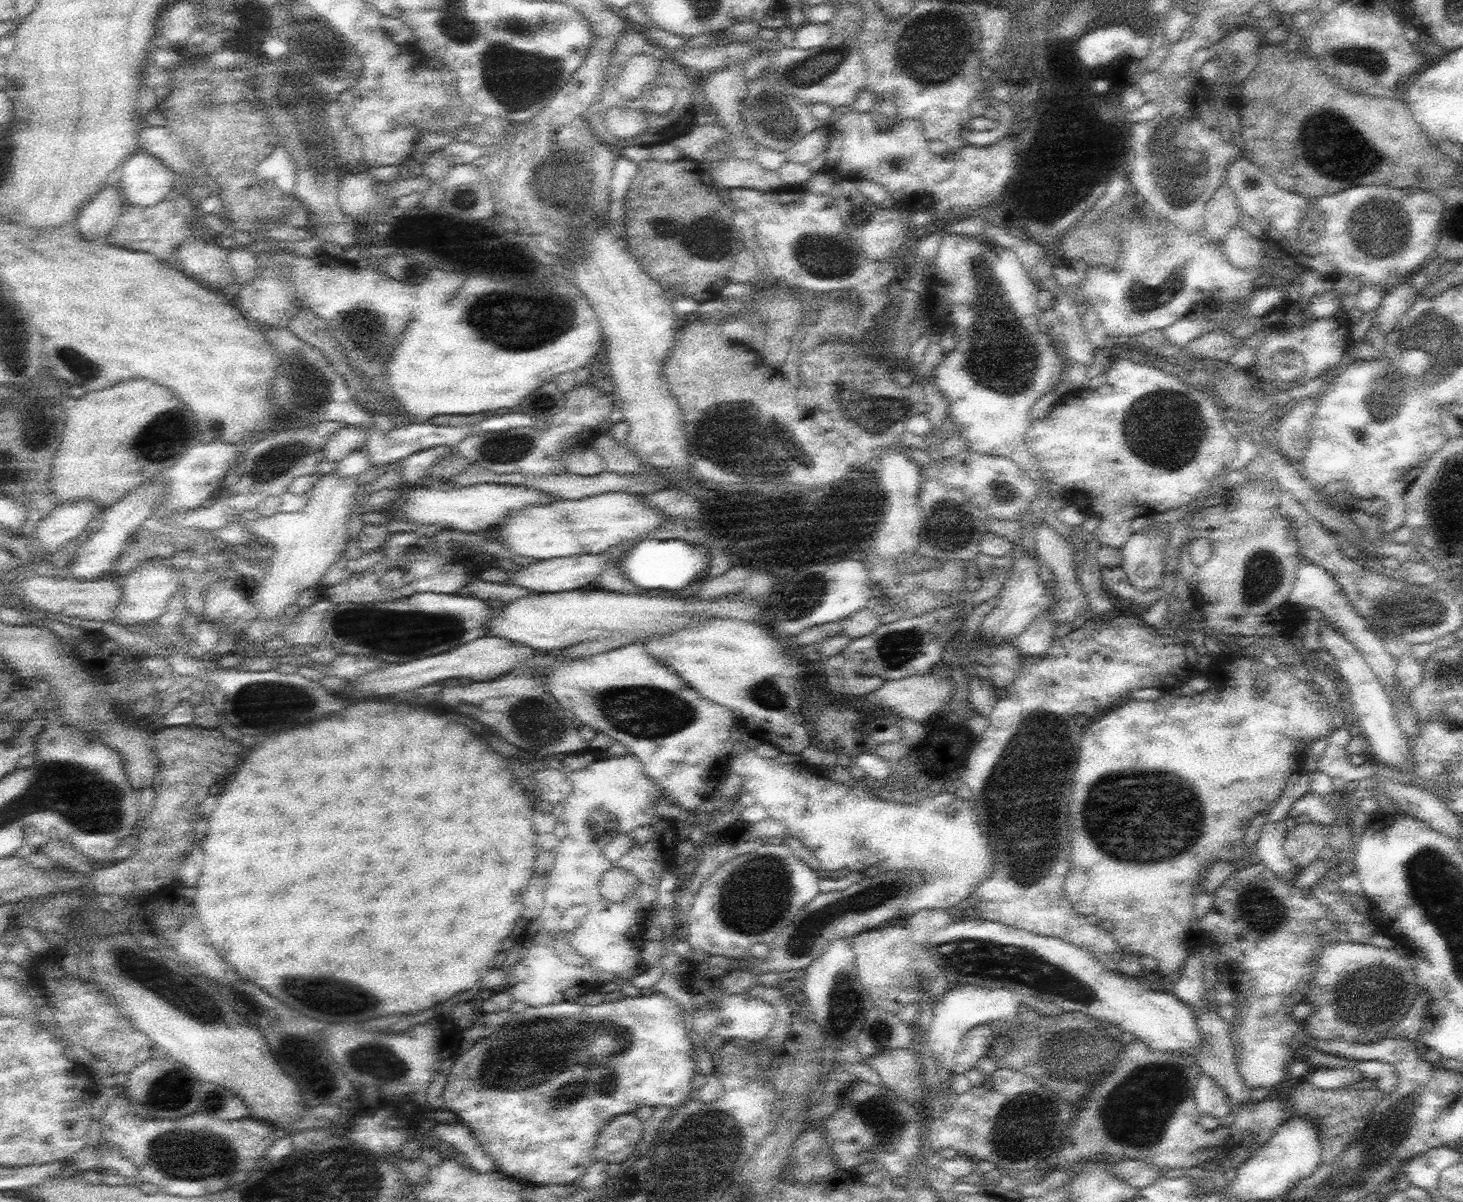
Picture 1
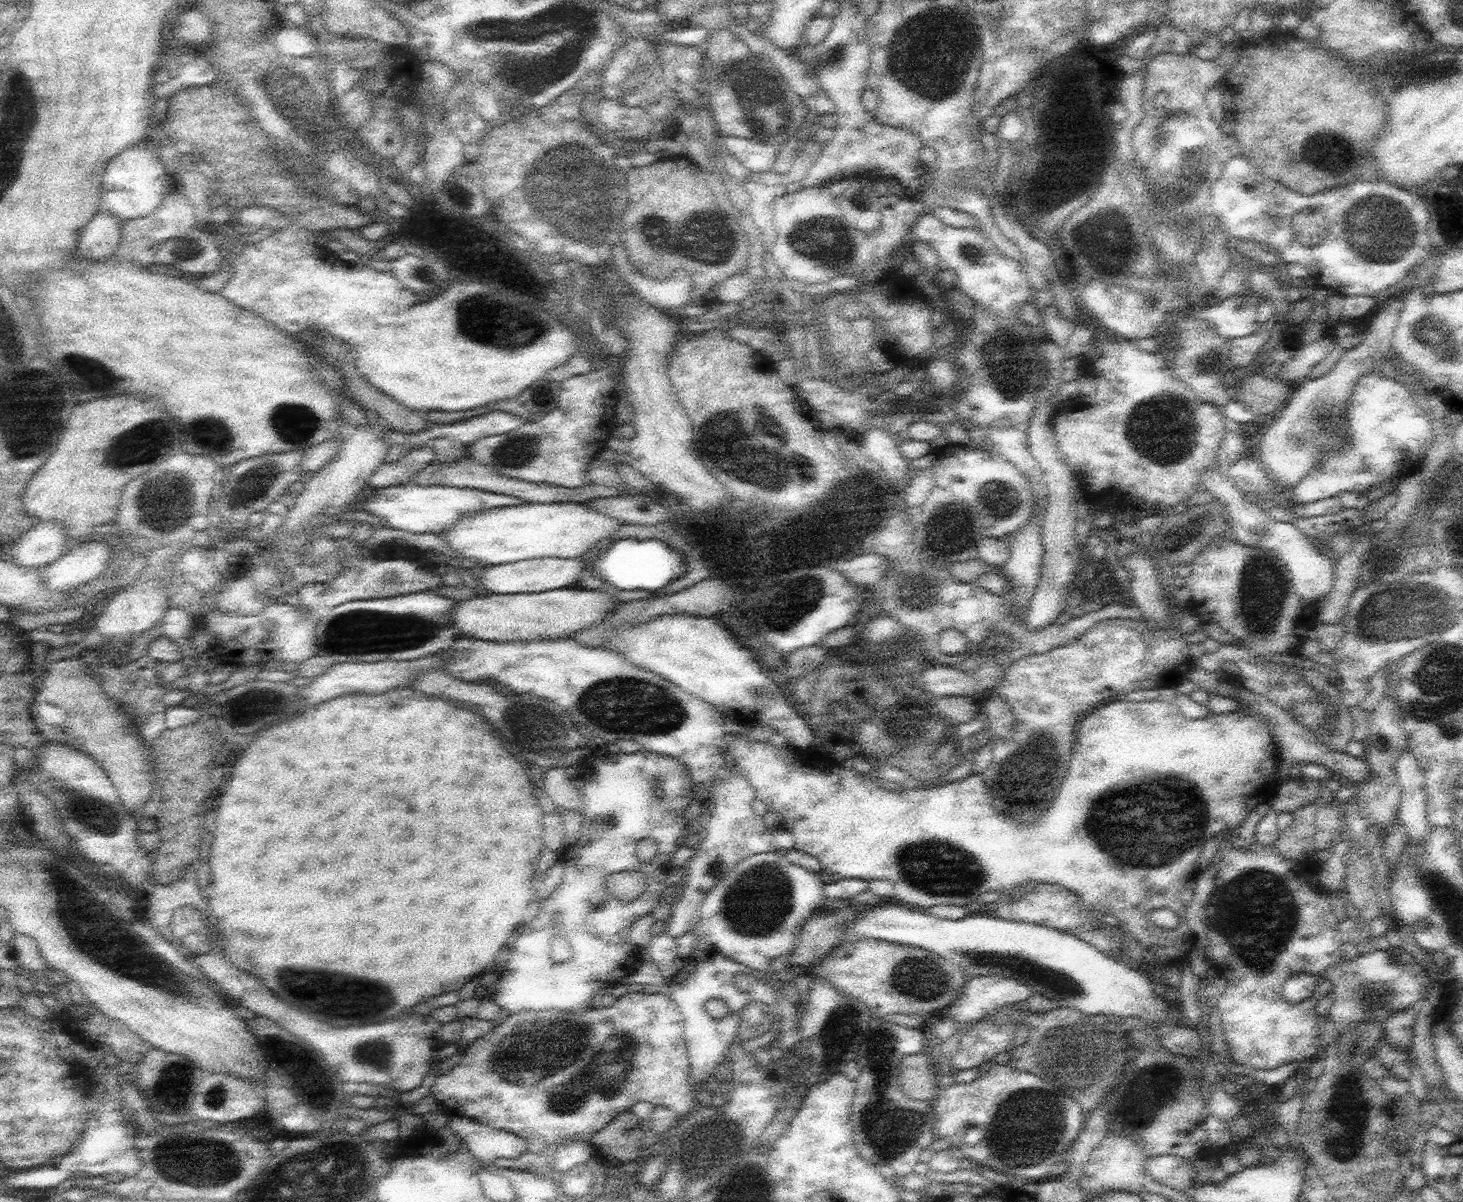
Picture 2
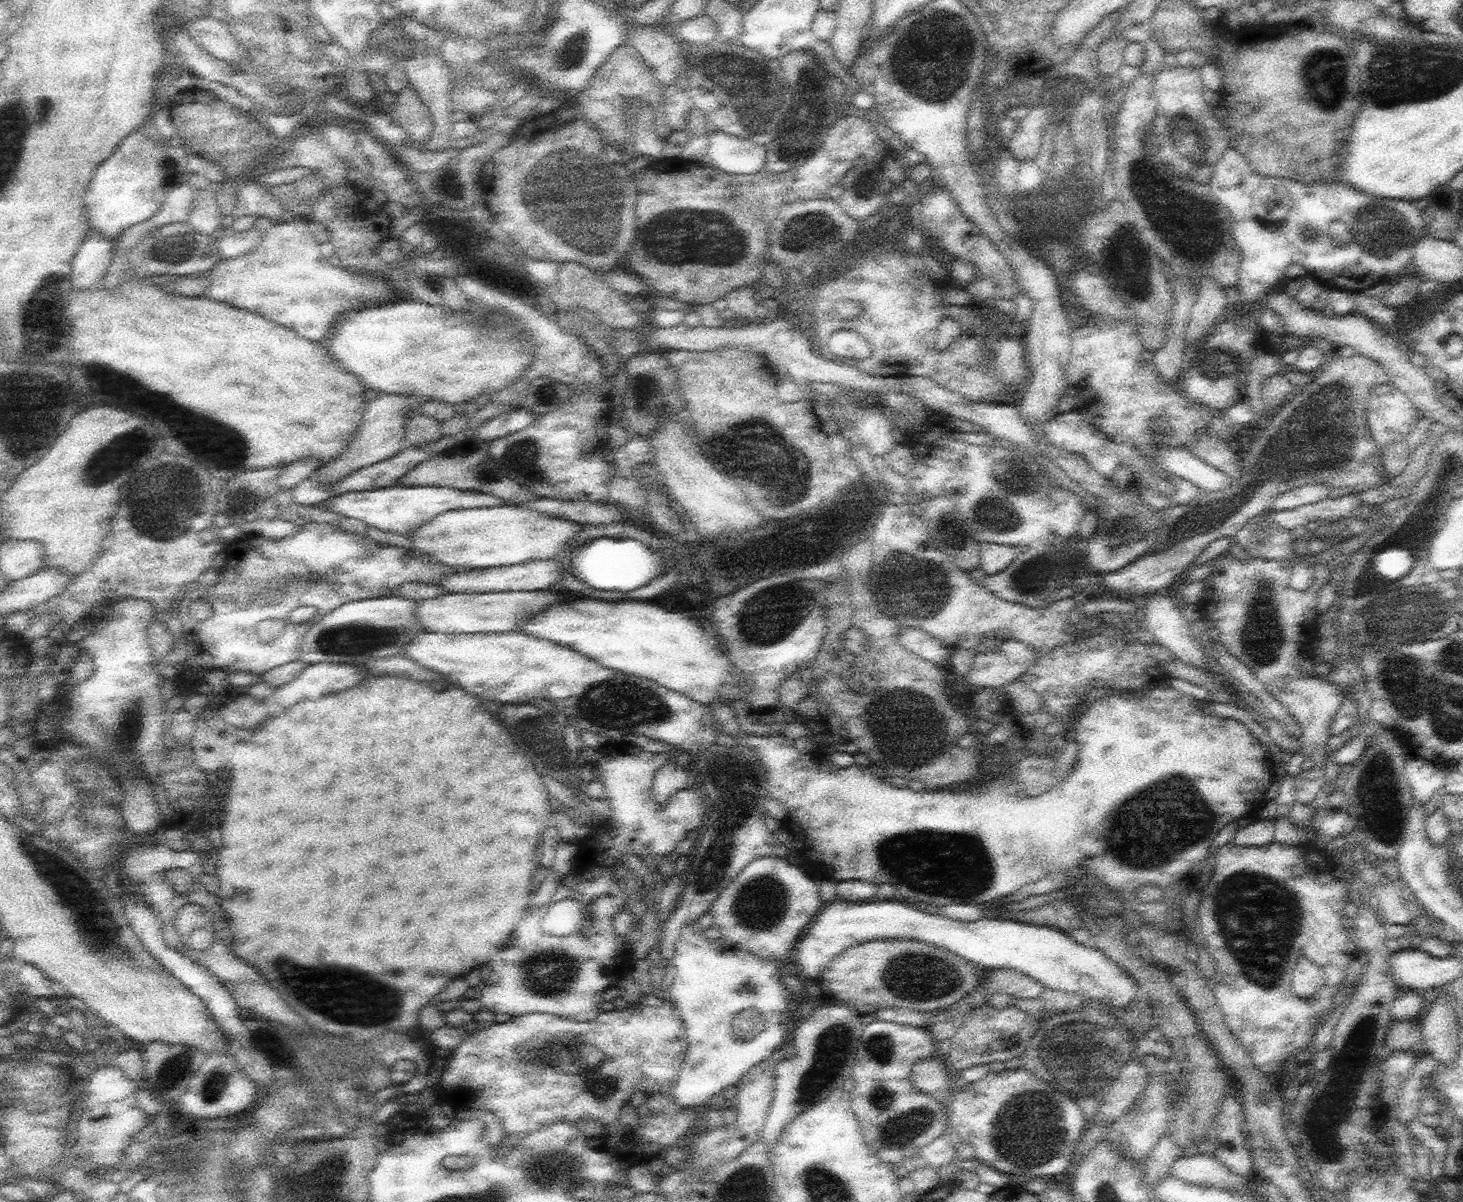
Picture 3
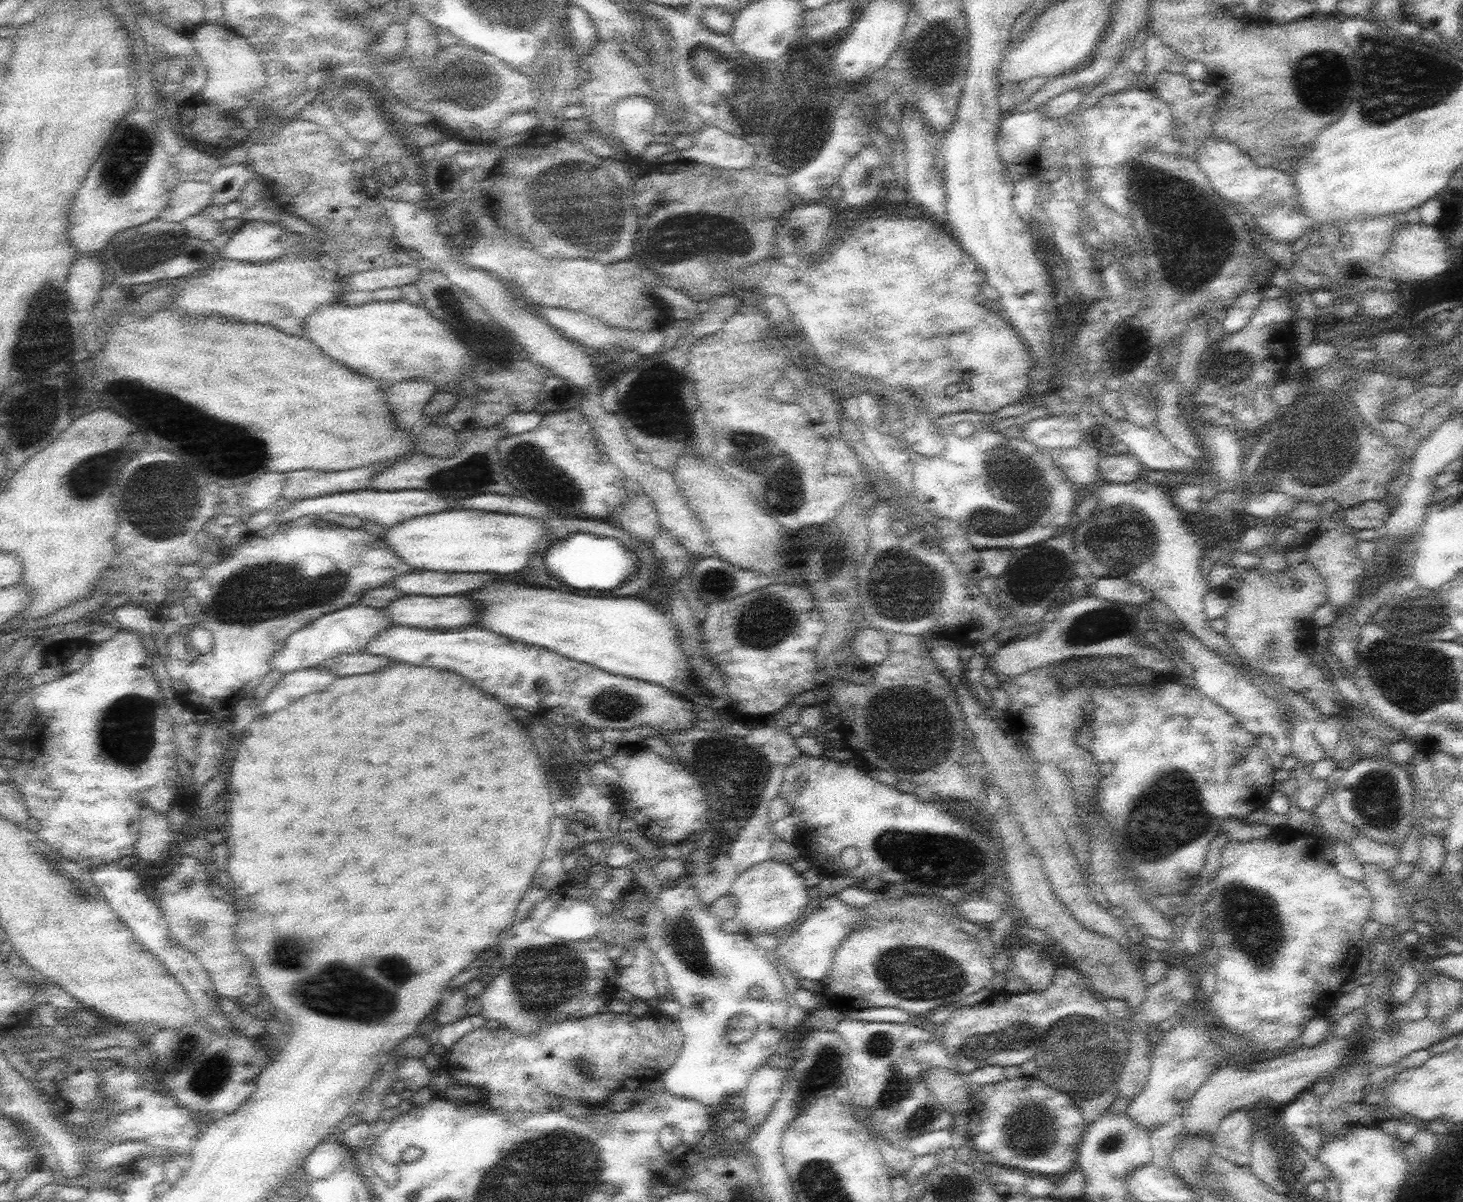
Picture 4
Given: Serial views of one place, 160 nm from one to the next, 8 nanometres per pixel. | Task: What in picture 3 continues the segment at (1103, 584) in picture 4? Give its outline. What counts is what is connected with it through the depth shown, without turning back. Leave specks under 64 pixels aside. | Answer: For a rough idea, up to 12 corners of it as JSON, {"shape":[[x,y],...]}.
{"shape":[[1330,359],[1272,416],[1229,490],[1163,511],[1101,582],[1158,594],[1287,490],[1384,484],[1376,360]]}

